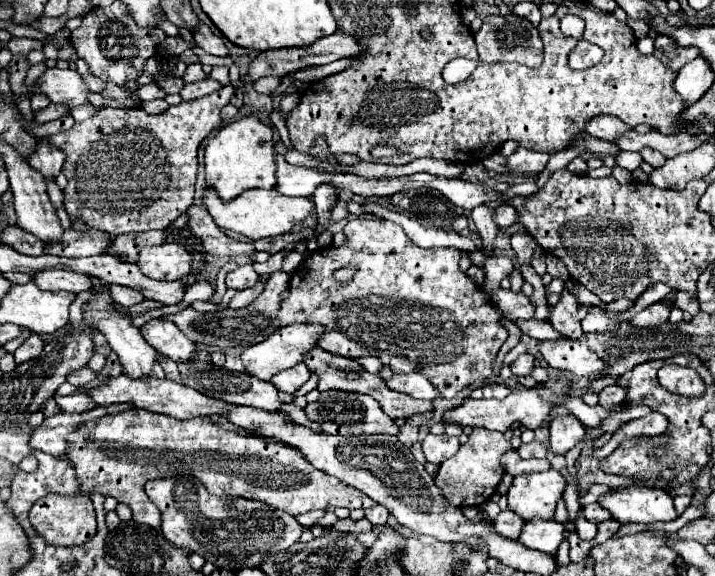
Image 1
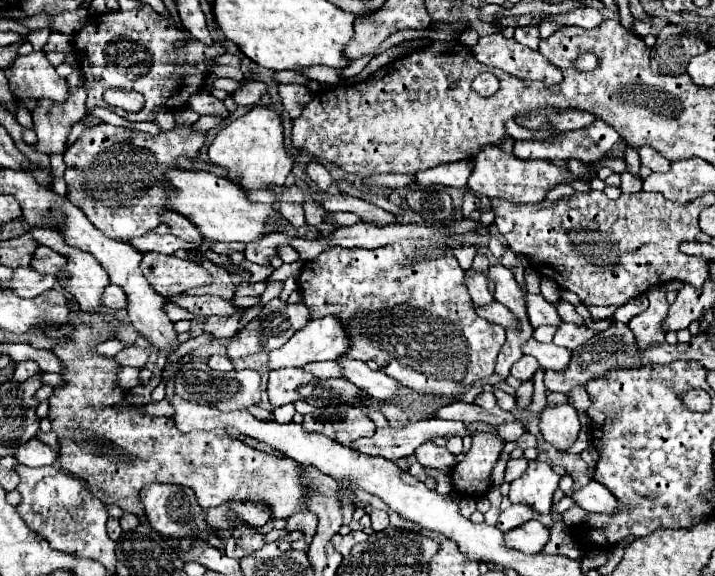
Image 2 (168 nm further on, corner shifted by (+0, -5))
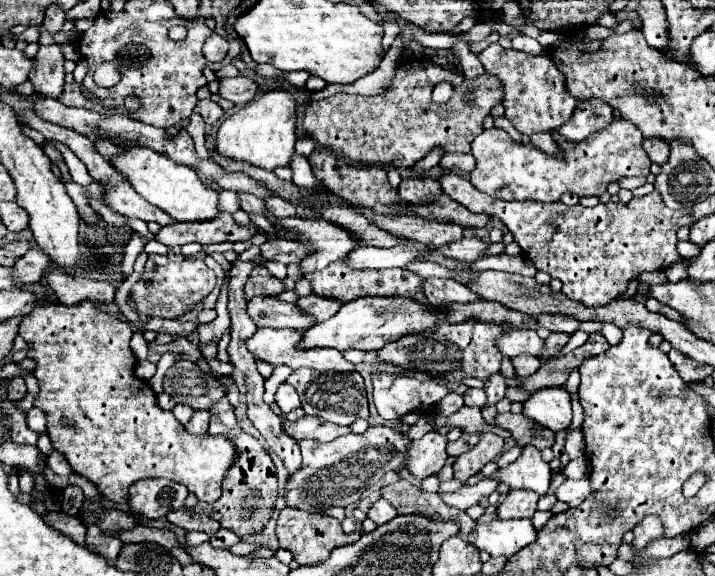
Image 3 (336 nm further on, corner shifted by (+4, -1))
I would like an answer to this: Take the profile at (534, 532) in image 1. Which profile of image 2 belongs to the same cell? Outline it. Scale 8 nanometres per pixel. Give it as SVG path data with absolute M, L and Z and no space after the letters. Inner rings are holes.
M531 519L529 523L515 527L515 531L505 533L503 539L505 539L505 547L509 549L523 553L539 553L549 541L549 529L543 527L537 519Z

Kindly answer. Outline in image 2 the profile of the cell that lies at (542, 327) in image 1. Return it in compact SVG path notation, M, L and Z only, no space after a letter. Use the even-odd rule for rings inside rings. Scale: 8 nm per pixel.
M493 301L493 303L485 305L485 307L475 307L475 313L477 313L479 317L485 317L487 321L499 323L499 325L503 325L503 327L509 327L509 325L513 325L513 321L515 321L515 317L513 317L505 307L501 307L497 301Z

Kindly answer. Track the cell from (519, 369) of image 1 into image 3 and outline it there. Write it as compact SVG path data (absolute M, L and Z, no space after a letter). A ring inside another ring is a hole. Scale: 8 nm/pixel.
M533 355L513 357L511 363L513 363L513 367L515 367L515 371L517 371L519 377L527 377L527 375L535 373L539 369L539 365L541 365L541 361L537 357L533 357Z

